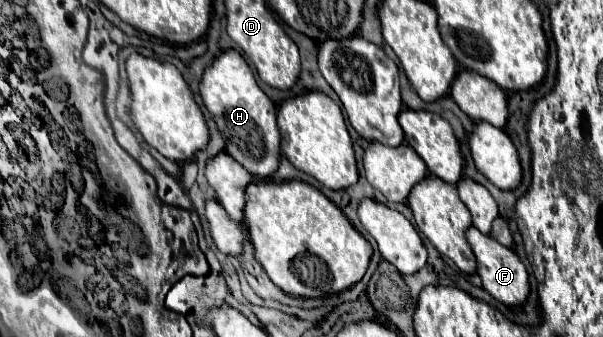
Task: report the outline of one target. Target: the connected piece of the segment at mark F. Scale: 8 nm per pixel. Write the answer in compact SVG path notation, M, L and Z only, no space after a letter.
M475 227L467 229L467 241L477 257L477 275L483 279L483 287L503 305L519 307L529 297L529 273L523 261L517 257L517 253L509 247L503 247L497 239L483 235Z

